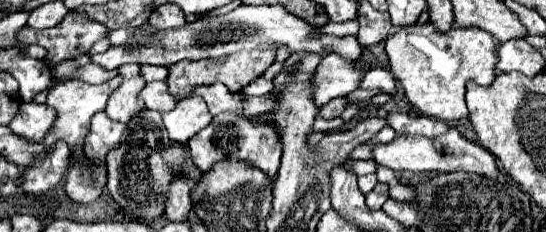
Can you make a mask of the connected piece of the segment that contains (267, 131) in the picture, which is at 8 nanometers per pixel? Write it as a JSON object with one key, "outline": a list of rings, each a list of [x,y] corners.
{"outline":[[[221,113],[213,117],[213,121],[197,135],[193,135],[193,139],[189,139],[187,145],[193,157],[193,163],[203,173],[211,171],[211,167],[223,159],[243,159],[253,167],[261,169],[267,175],[267,179],[273,181],[281,163],[281,141],[277,131],[271,125],[253,125],[251,119],[235,113]]]}

